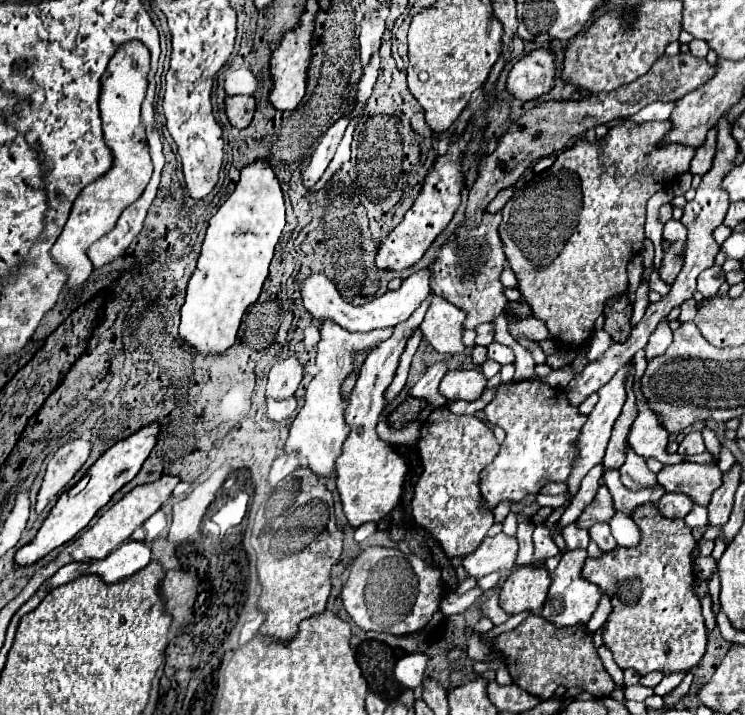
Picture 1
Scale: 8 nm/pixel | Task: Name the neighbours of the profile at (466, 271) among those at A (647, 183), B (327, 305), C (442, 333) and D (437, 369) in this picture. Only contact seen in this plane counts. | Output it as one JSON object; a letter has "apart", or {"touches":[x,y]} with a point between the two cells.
{"A":{"touches":[501,240]},"B":{"touches":[429,278]},"C":{"touches":[456,306]},"D":"apart"}

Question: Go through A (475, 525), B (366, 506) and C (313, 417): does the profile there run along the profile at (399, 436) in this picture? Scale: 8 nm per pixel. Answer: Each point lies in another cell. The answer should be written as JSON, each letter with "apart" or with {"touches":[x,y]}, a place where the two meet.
{"A":{"touches":[419,434]},"B":{"touches":[380,437]},"C":"apart"}

